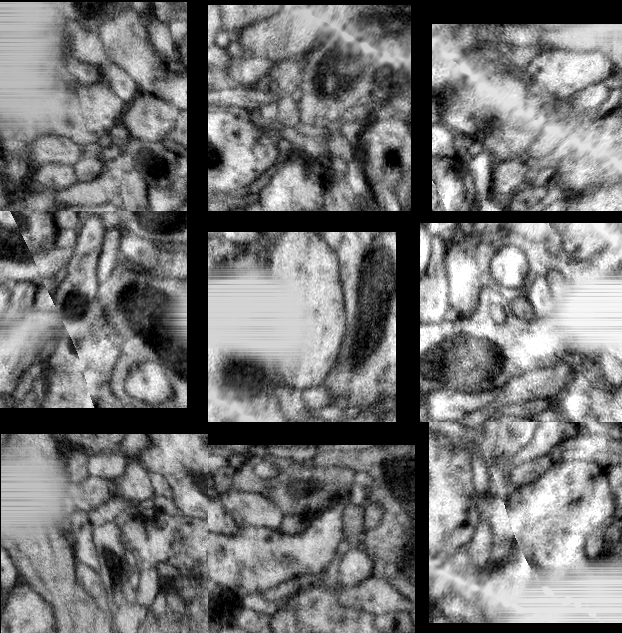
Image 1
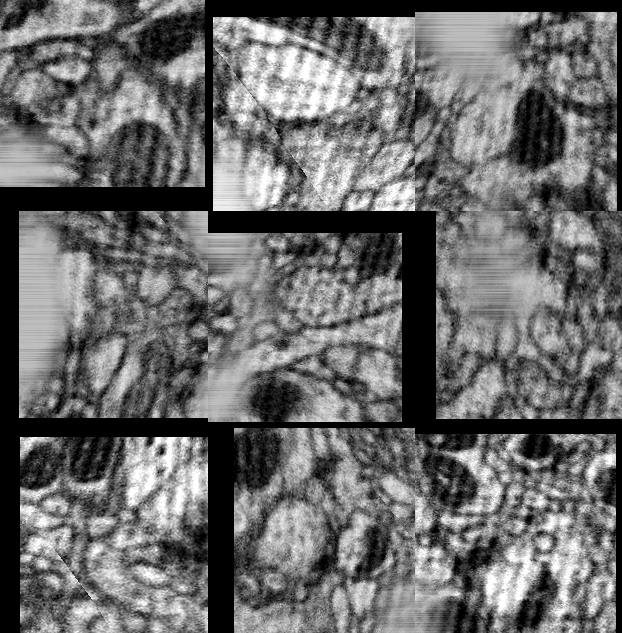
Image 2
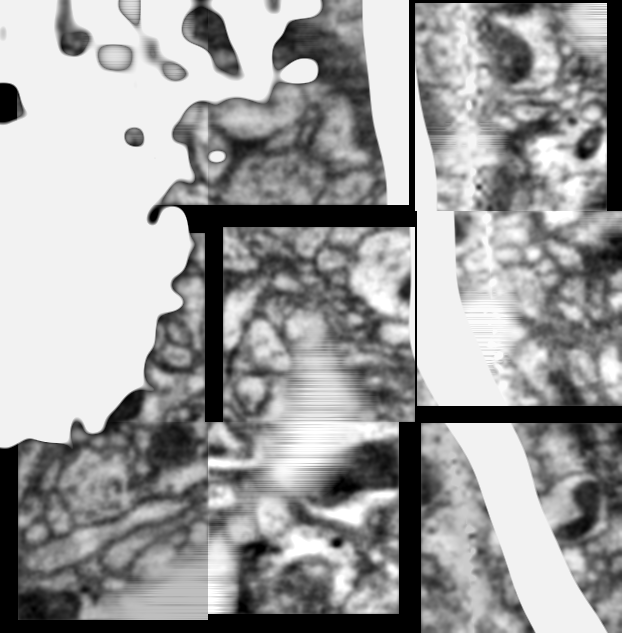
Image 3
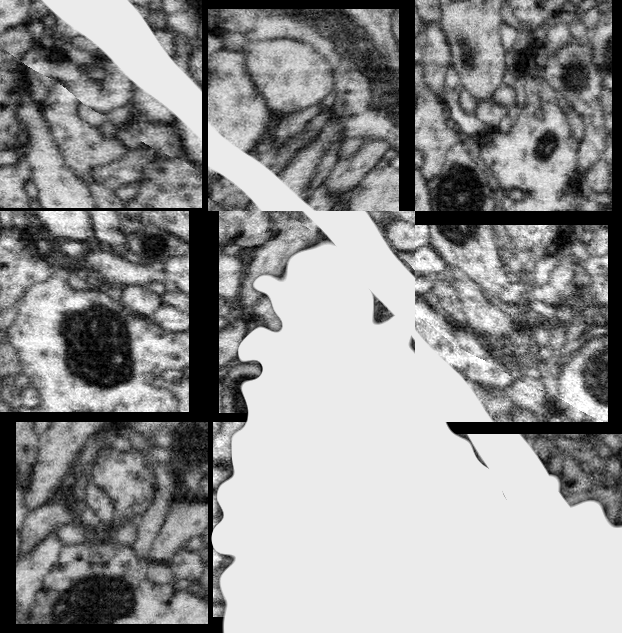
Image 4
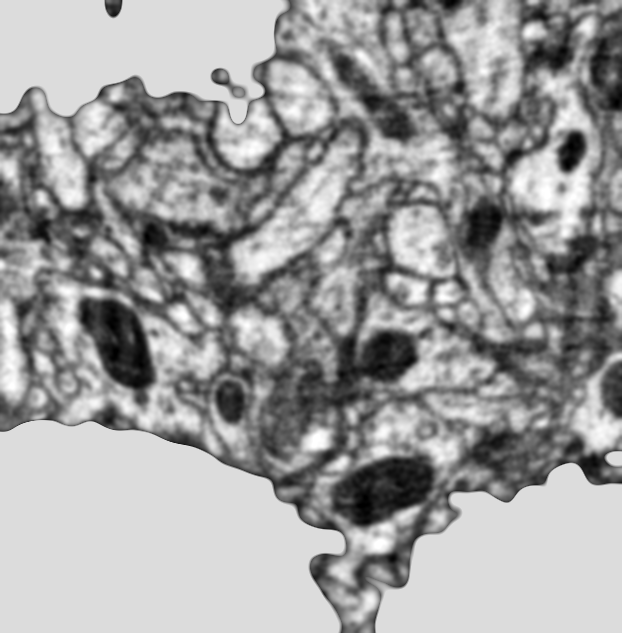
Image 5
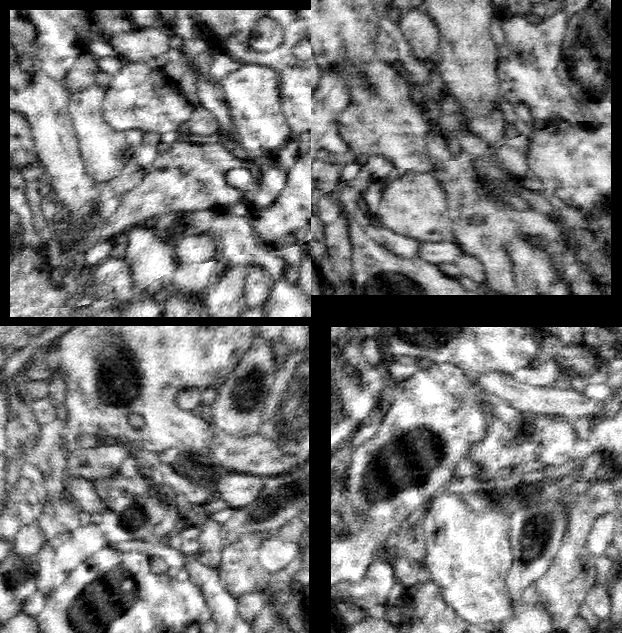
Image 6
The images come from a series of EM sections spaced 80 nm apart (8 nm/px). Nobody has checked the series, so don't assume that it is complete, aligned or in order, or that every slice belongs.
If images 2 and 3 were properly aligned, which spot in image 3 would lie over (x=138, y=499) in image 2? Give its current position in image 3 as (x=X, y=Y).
(x=548, y=228)

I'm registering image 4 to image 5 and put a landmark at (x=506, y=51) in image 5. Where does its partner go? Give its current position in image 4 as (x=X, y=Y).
(x=488, y=46)

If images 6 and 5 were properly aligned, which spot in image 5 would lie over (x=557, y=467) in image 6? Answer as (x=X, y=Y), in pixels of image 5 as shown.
(x=531, y=469)

